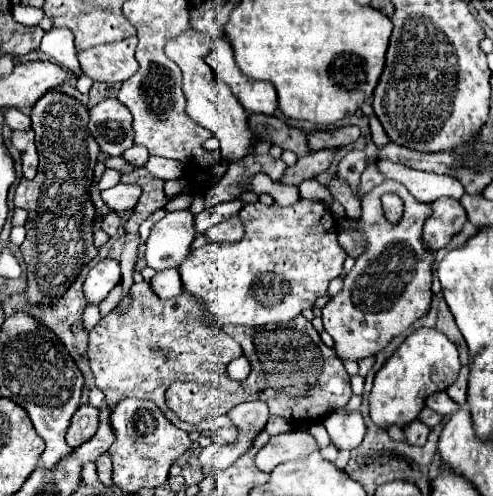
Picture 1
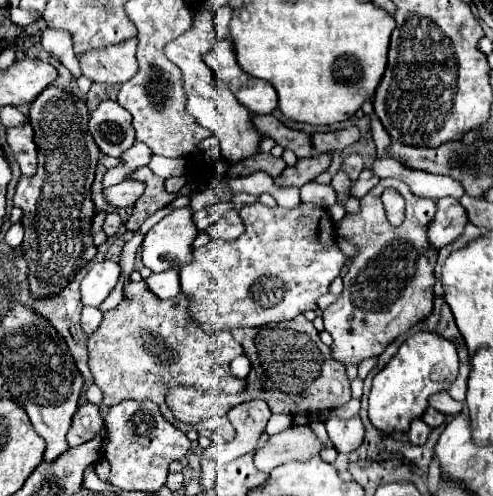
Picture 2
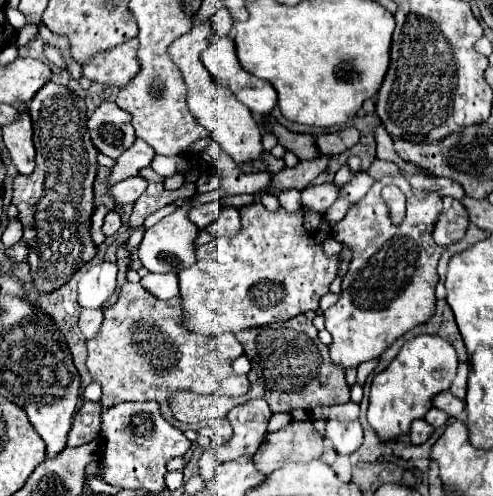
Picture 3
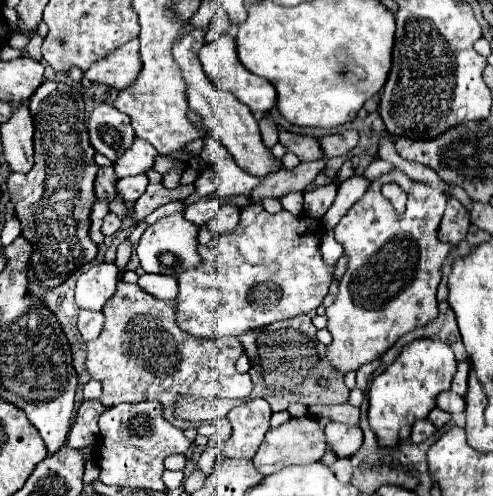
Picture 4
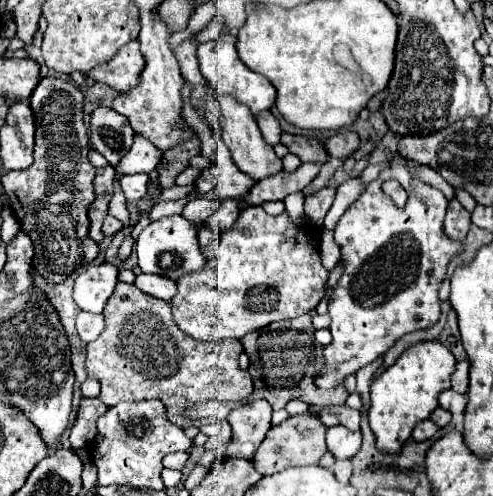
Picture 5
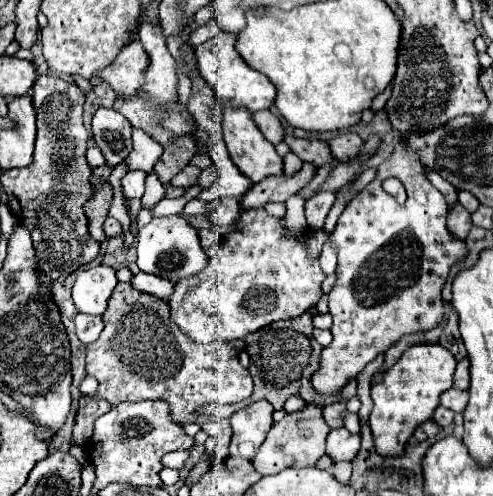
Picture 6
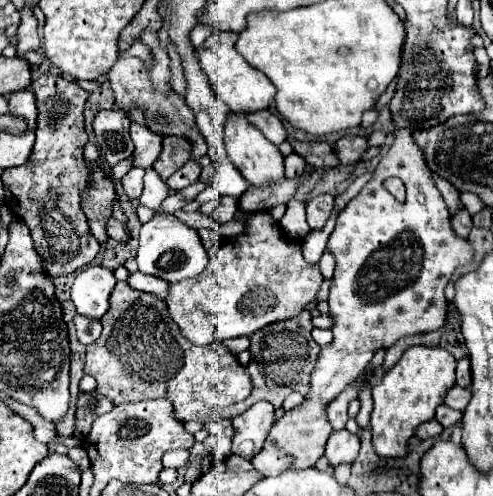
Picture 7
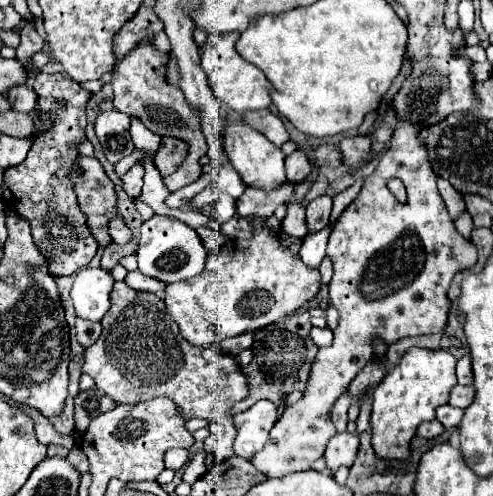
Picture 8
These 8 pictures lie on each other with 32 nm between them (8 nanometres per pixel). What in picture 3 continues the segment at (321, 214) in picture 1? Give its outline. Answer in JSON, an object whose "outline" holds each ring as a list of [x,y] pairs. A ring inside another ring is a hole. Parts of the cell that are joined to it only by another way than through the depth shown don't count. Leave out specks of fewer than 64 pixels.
{"outline":[[[260,202],[240,208],[242,234],[234,240],[212,238],[206,246],[196,248],[196,264],[178,272],[180,296],[184,300],[184,326],[208,336],[224,332],[238,332],[244,328],[258,328],[274,322],[290,320],[308,310],[318,310],[320,296],[328,294],[328,286],[338,276],[342,256],[328,256],[324,242],[332,236],[332,226],[324,214],[300,206],[294,212],[278,208],[270,212]]]}

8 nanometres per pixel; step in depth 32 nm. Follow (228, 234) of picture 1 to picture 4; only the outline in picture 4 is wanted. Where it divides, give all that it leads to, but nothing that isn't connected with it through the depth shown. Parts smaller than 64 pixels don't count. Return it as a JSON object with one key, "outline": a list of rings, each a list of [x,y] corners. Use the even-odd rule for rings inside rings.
{"outline":[[[222,204],[216,218],[208,224],[208,228],[216,234],[216,236],[224,236],[224,234],[230,234],[236,230],[238,226],[238,218],[240,216],[240,210],[232,204]]]}

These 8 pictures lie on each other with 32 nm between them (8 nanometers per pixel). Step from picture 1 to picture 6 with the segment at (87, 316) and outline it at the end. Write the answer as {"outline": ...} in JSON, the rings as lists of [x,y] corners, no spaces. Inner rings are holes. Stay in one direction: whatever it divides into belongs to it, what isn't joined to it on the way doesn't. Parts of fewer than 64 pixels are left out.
{"outline":[[[82,312],[76,316],[76,334],[84,344],[94,342],[100,336],[102,328],[104,328],[104,322],[100,316],[82,314]]]}

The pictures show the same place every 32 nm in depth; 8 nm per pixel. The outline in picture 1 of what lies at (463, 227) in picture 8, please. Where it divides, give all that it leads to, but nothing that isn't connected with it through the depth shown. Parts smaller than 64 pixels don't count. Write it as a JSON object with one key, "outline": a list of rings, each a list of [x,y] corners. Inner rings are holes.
{"outline":[[[438,198],[430,204],[432,214],[424,222],[424,246],[436,252],[448,244],[448,240],[460,232],[466,222],[466,212],[462,204],[454,198]]]}

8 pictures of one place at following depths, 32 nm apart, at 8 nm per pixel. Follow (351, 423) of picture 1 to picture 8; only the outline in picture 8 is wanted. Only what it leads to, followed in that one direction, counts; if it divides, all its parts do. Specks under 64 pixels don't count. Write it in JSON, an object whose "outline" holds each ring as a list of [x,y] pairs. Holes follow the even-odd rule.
{"outline":[[[340,432],[336,436],[330,438],[324,458],[326,458],[326,466],[336,472],[340,466],[350,466],[358,454],[360,442],[358,442],[358,434],[350,434],[350,432]]]}

